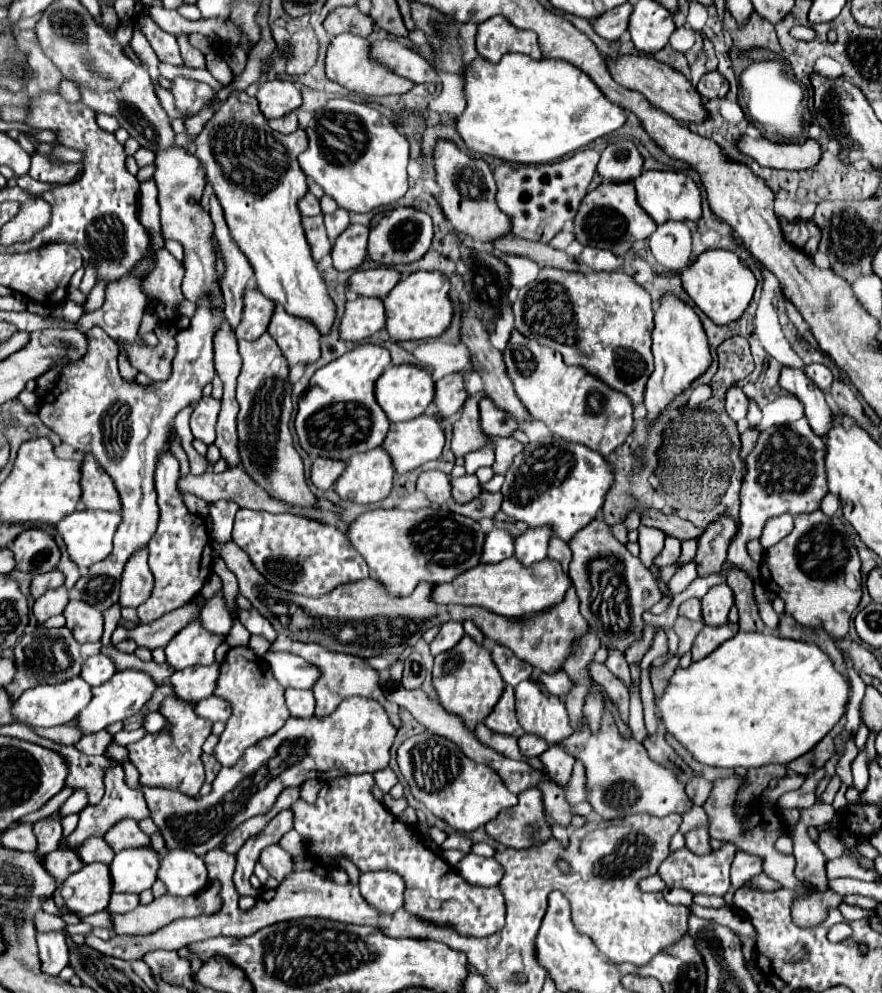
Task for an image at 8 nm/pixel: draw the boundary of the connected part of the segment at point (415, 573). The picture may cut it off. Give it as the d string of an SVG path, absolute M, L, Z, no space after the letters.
M443 507L417 511L375 509L363 513L349 525L349 539L365 557L371 575L379 579L391 595L409 595L419 581L449 583L467 569L473 569L473 565L479 565L485 533L477 521Z

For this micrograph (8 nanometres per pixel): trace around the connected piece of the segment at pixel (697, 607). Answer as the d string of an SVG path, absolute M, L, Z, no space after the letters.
M689 599L679 607L679 615L691 621L701 621L701 603L697 599Z

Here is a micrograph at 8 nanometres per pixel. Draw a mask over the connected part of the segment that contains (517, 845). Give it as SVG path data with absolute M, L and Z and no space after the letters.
M533 787L519 793L519 803L501 811L493 823L485 825L485 831L495 841L513 849L525 849L547 841L551 837L551 829L543 809L541 791Z

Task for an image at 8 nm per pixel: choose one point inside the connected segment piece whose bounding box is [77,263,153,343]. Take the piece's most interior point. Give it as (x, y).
(120, 317)

